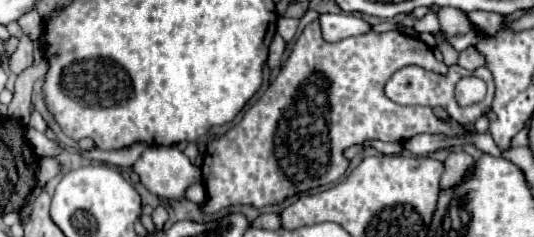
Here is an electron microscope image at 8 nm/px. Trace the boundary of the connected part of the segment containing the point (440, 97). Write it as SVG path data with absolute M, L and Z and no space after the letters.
M457 64L451 66L445 76L435 74L435 72L429 72L429 70L423 70L423 68L419 68L419 66L407 66L407 68L401 68L399 72L395 72L395 74L391 76L391 80L389 80L387 86L385 86L385 94L387 94L393 102L397 102L397 104L423 104L423 106L431 106L431 108L443 106L443 108L451 114L451 118L457 120L459 124L473 124L481 114L487 112L487 107L490 108L495 94L495 83L488 68L483 68L483 66L477 68L477 70L473 72L473 76L477 76L477 78L485 81L487 94L481 102L463 108L463 106L459 106L459 104L455 102L455 84L457 84L461 78L465 78L465 76L471 76L471 72L465 70L465 68L461 68L461 66L457 66Z

